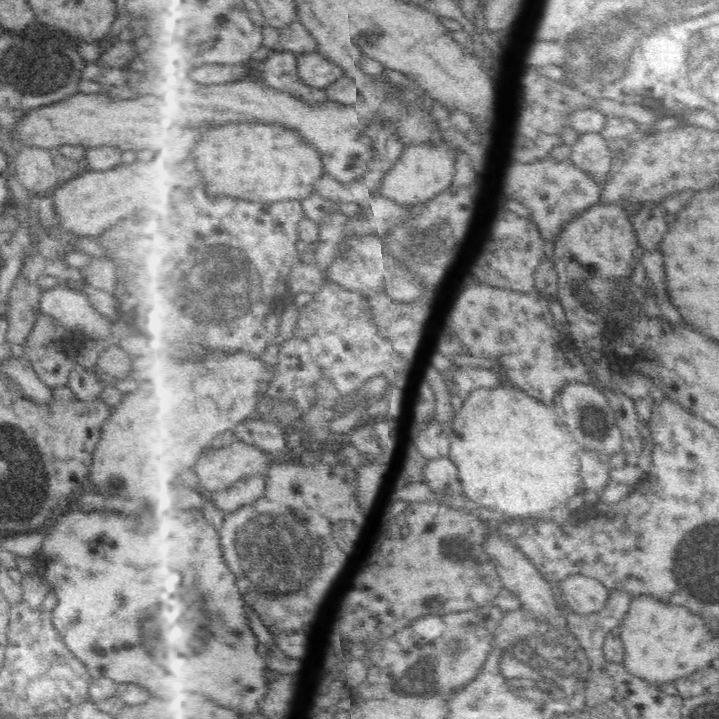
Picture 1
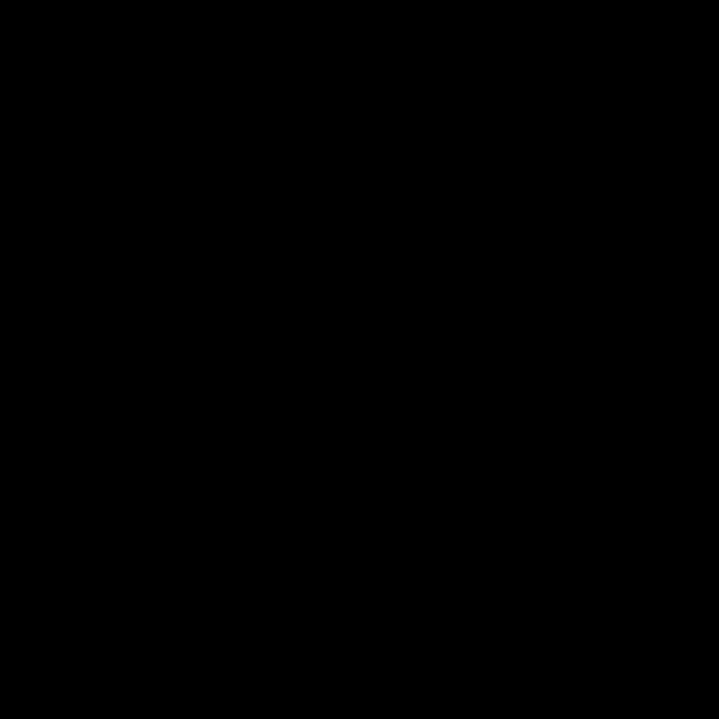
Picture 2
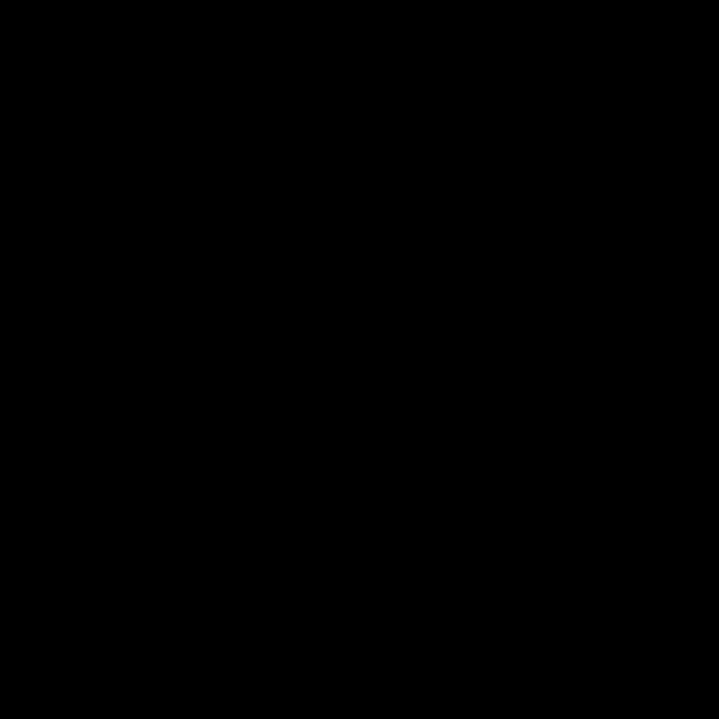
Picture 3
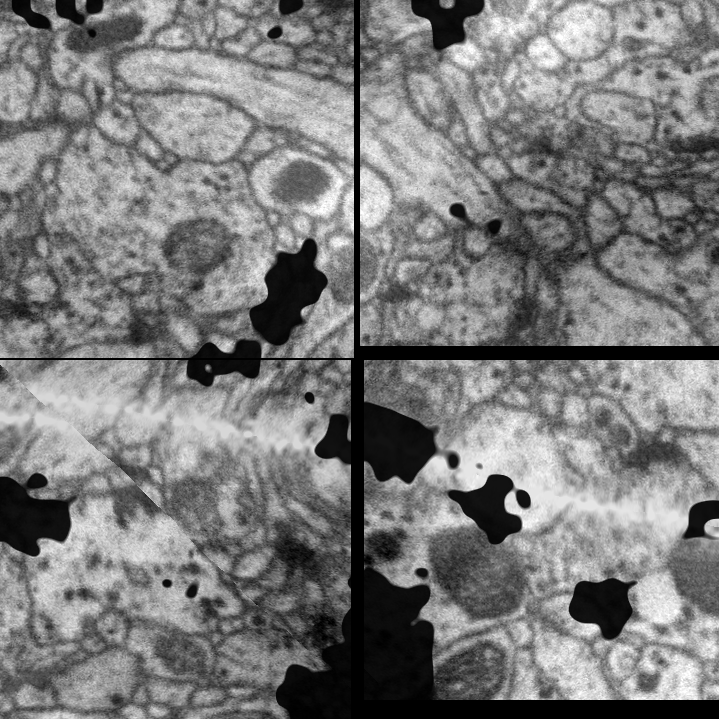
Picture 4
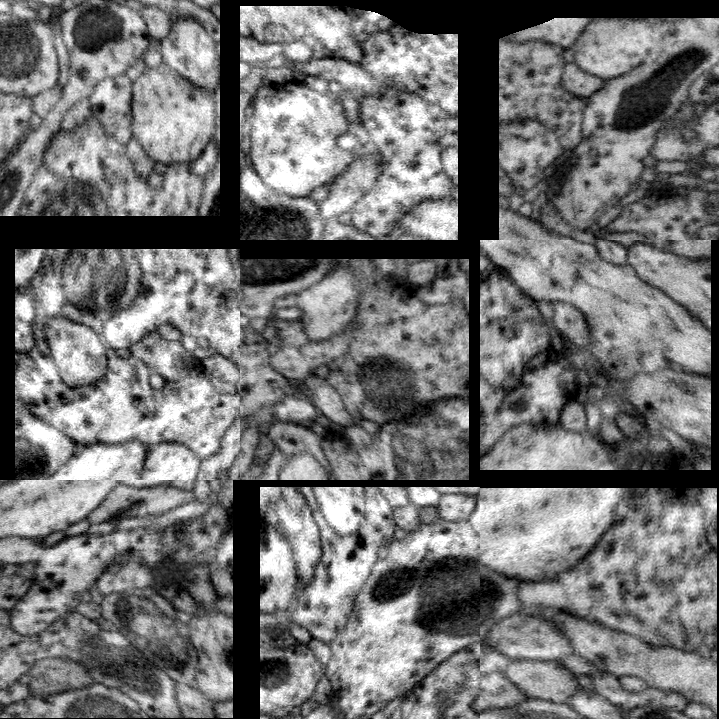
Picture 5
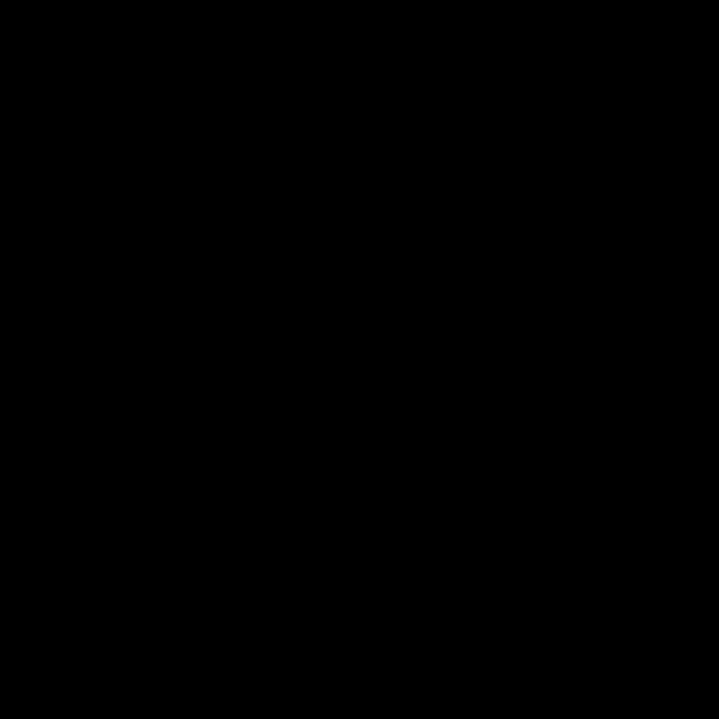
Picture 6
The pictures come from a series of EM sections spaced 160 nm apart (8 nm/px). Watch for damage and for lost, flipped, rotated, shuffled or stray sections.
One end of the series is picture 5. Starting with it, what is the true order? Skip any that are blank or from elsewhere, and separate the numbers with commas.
5, 4, 1

